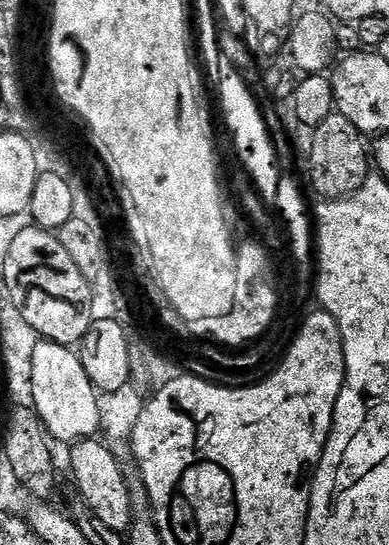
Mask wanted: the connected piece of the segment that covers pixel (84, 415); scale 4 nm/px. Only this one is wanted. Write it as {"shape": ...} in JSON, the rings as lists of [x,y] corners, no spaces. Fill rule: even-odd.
{"shape":[[[49,340],[37,341],[32,352],[31,384],[31,405],[40,413],[49,435],[57,443],[75,444],[93,437],[101,429],[101,399],[90,376],[86,376],[86,368],[82,368],[79,353],[73,347]]]}

